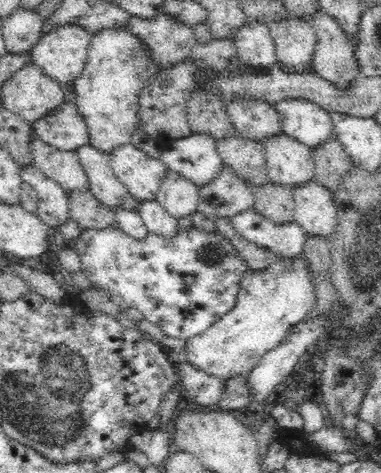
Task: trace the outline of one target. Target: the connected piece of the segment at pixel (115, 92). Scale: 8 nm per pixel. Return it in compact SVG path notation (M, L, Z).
M129 27L102 30L91 38L88 60L84 64L80 77L74 80L72 91L76 95L74 102L78 112L88 125L89 143L92 147L111 156L115 148L130 143L130 136L139 129L139 95L147 86L148 80L159 73L159 68L155 66L153 57L149 56L147 45Z

